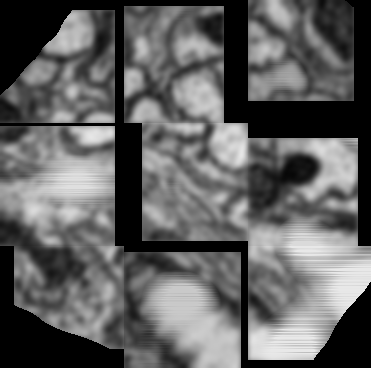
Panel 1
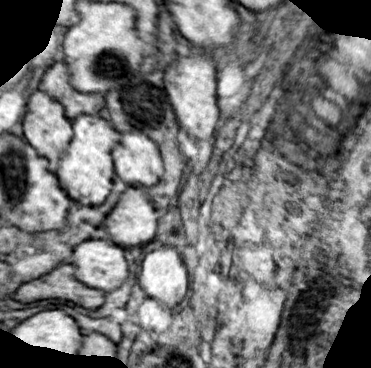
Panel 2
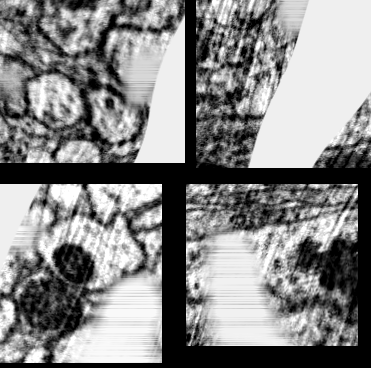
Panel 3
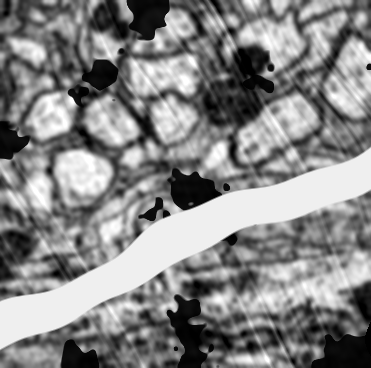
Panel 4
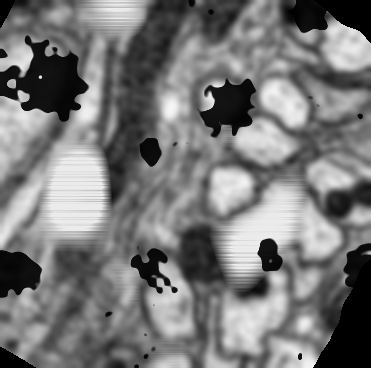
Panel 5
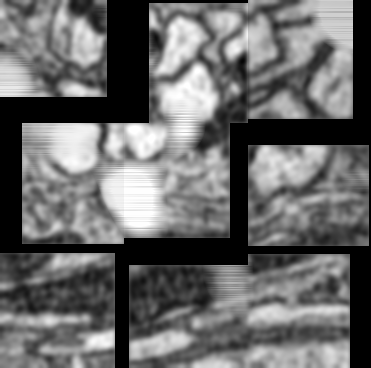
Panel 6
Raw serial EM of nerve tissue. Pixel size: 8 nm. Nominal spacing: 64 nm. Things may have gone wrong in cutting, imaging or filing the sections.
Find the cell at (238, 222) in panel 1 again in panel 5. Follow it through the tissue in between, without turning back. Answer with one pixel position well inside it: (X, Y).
(169, 305)

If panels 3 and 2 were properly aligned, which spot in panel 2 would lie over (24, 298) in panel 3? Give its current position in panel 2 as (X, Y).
(131, 124)

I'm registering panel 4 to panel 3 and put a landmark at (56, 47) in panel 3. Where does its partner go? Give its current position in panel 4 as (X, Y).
(86, 66)

